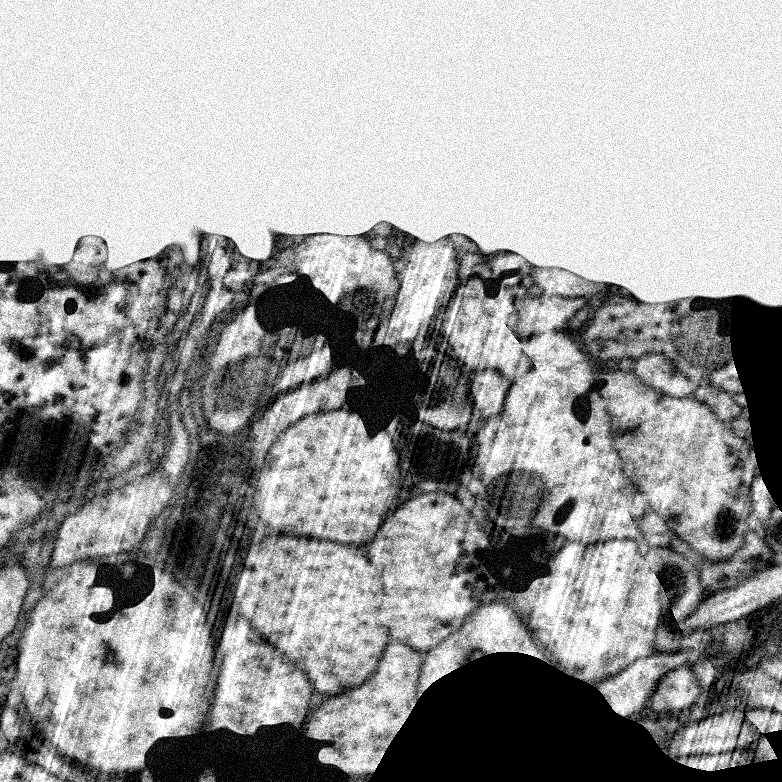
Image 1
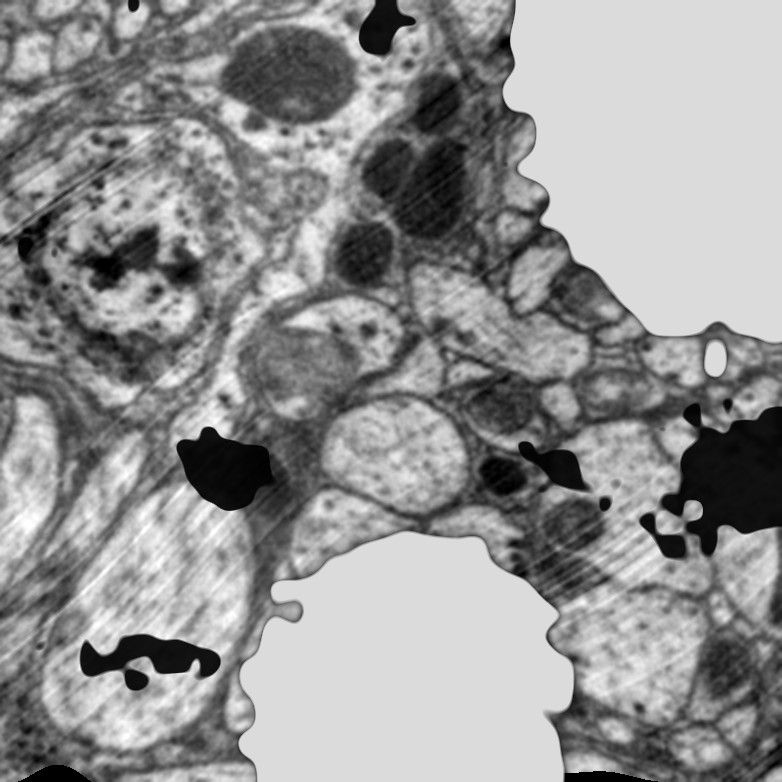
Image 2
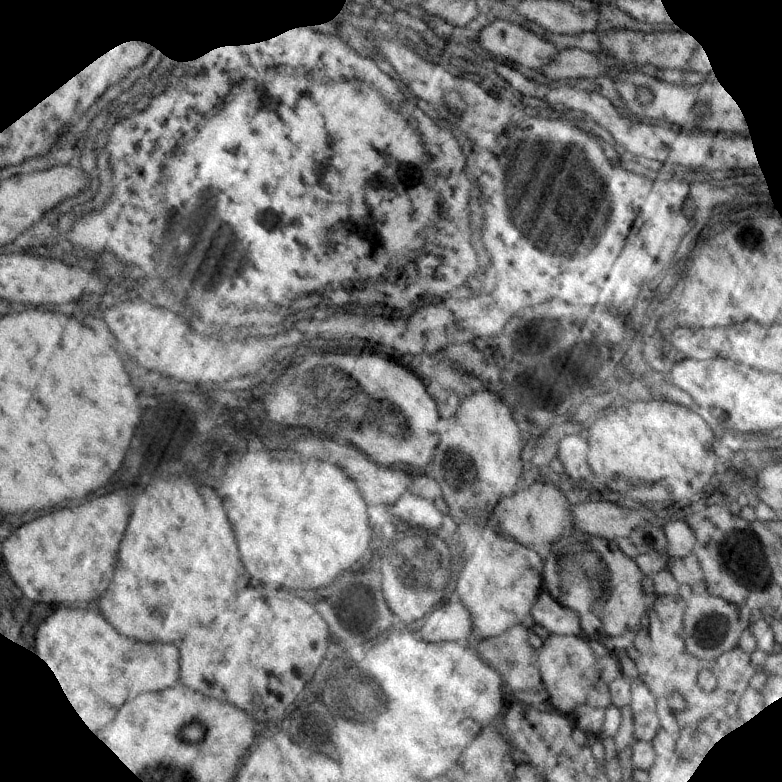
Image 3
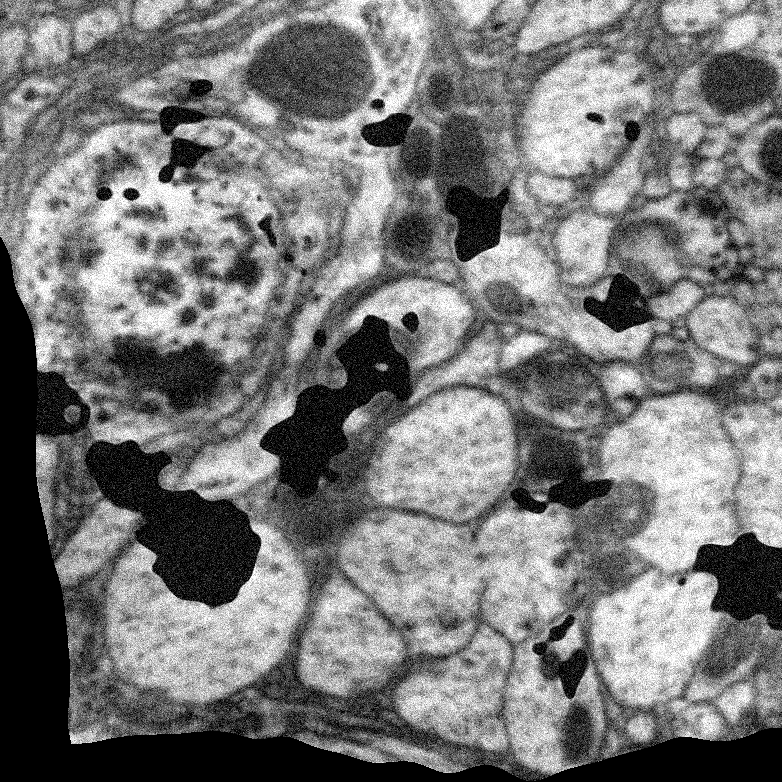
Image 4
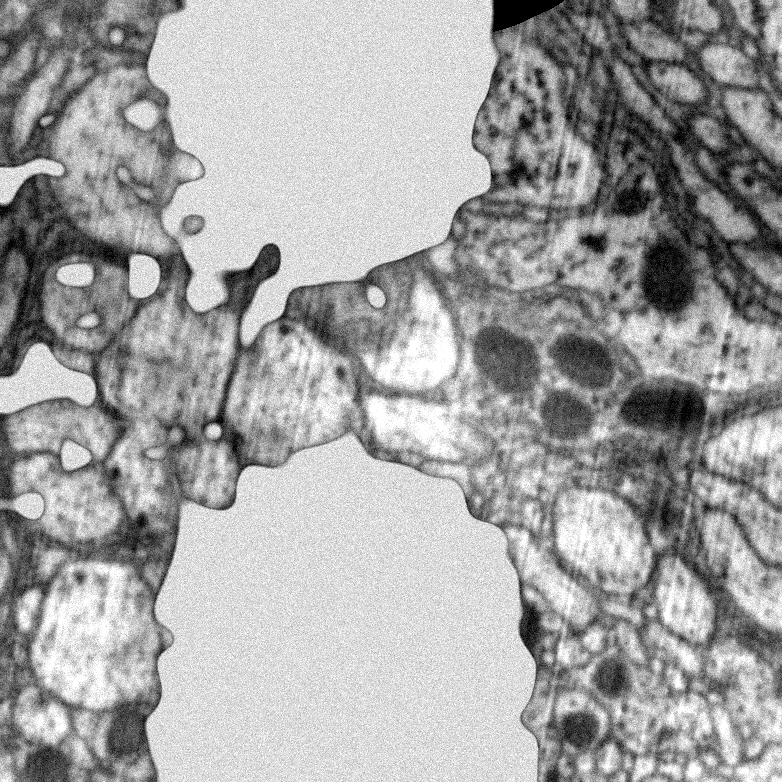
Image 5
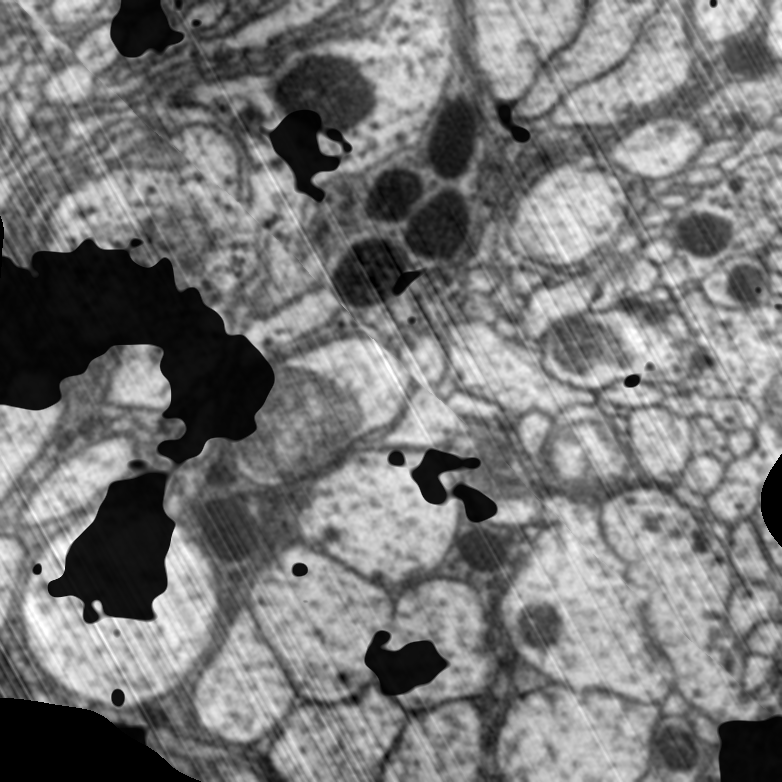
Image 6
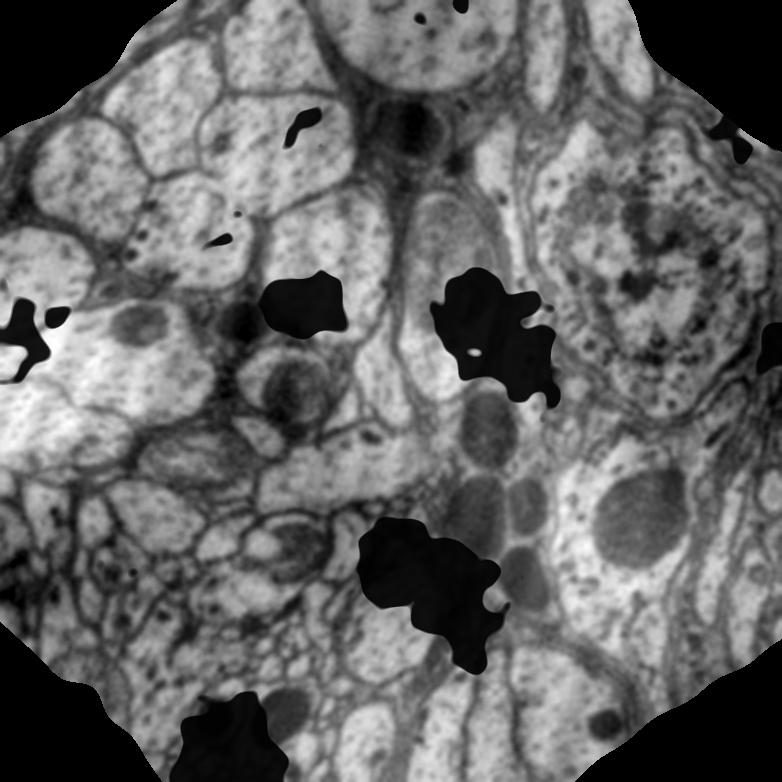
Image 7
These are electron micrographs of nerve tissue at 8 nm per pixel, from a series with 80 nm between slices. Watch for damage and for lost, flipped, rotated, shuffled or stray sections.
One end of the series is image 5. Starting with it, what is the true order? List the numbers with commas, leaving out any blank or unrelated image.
5, 6, 7, 2, 4, 3, 1

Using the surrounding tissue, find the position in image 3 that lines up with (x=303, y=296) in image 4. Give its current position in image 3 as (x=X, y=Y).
(x=340, y=303)

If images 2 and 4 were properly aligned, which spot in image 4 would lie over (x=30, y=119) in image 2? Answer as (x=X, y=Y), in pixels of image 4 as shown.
(x=51, y=119)

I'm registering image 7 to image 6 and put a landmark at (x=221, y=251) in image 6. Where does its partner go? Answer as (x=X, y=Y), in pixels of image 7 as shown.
(x=617, y=332)

